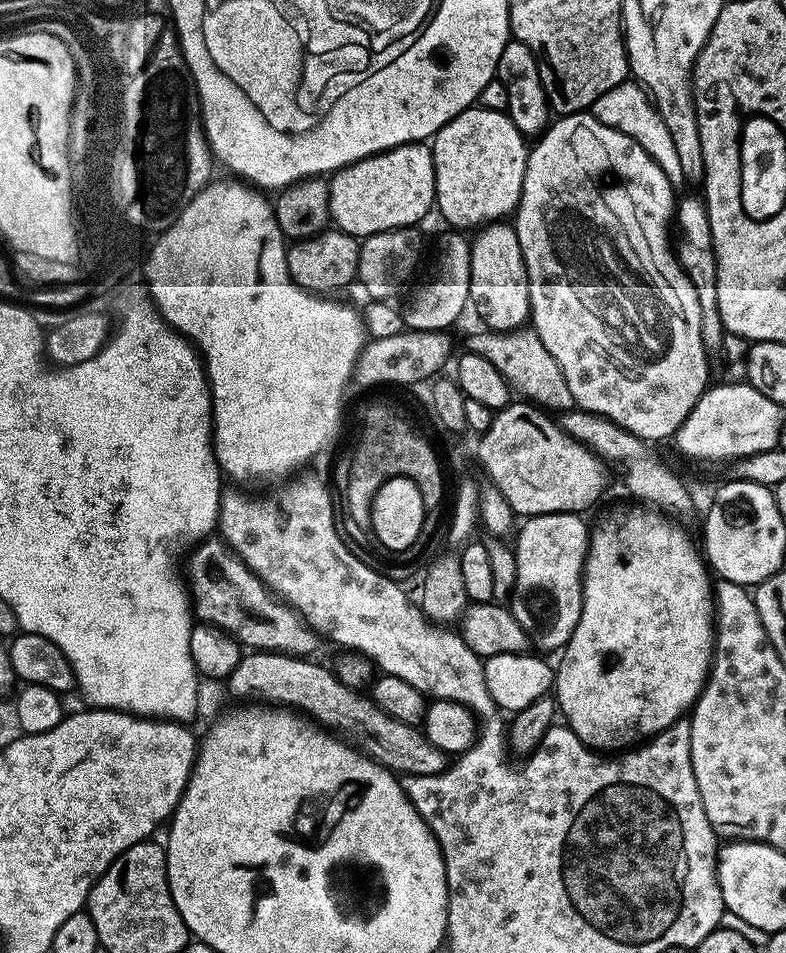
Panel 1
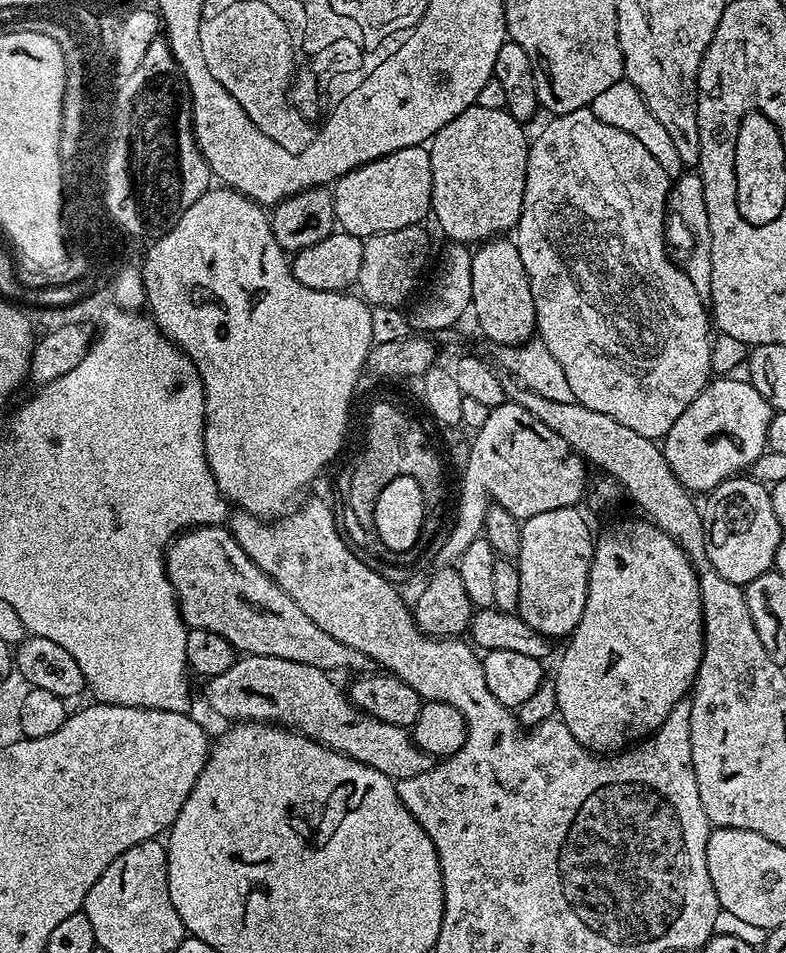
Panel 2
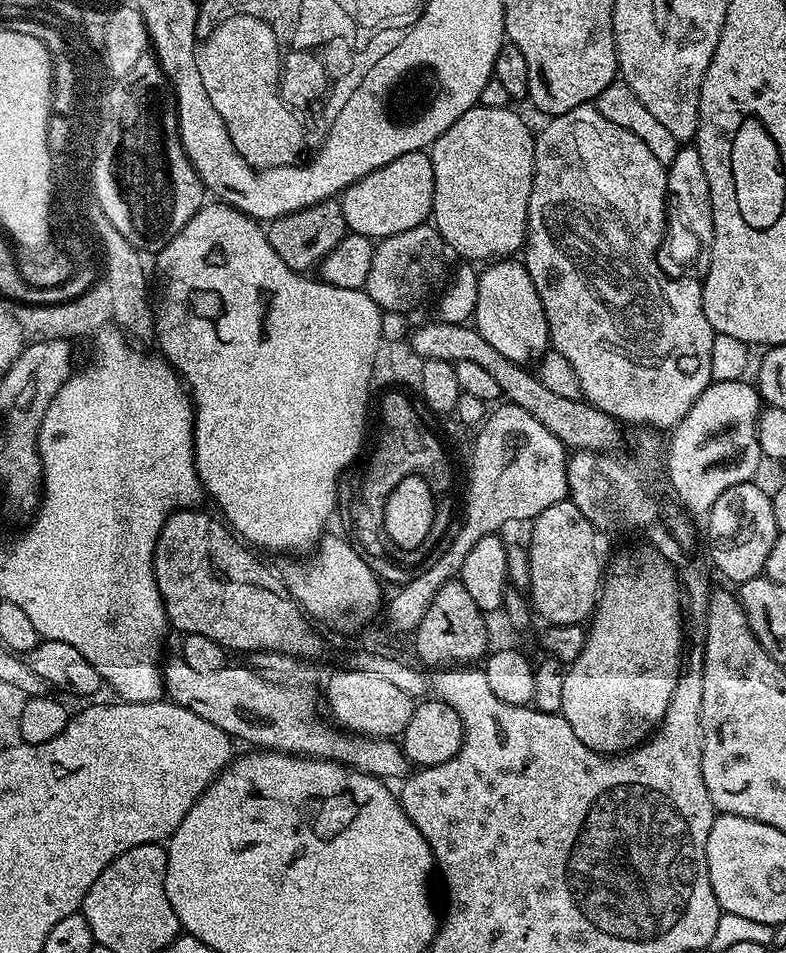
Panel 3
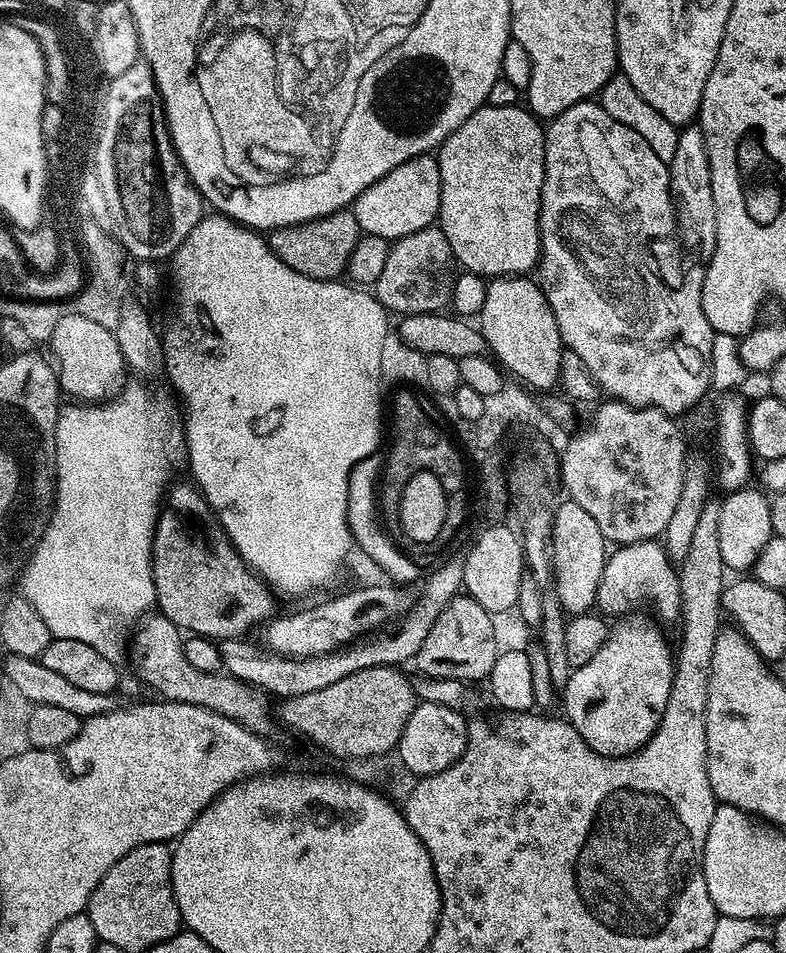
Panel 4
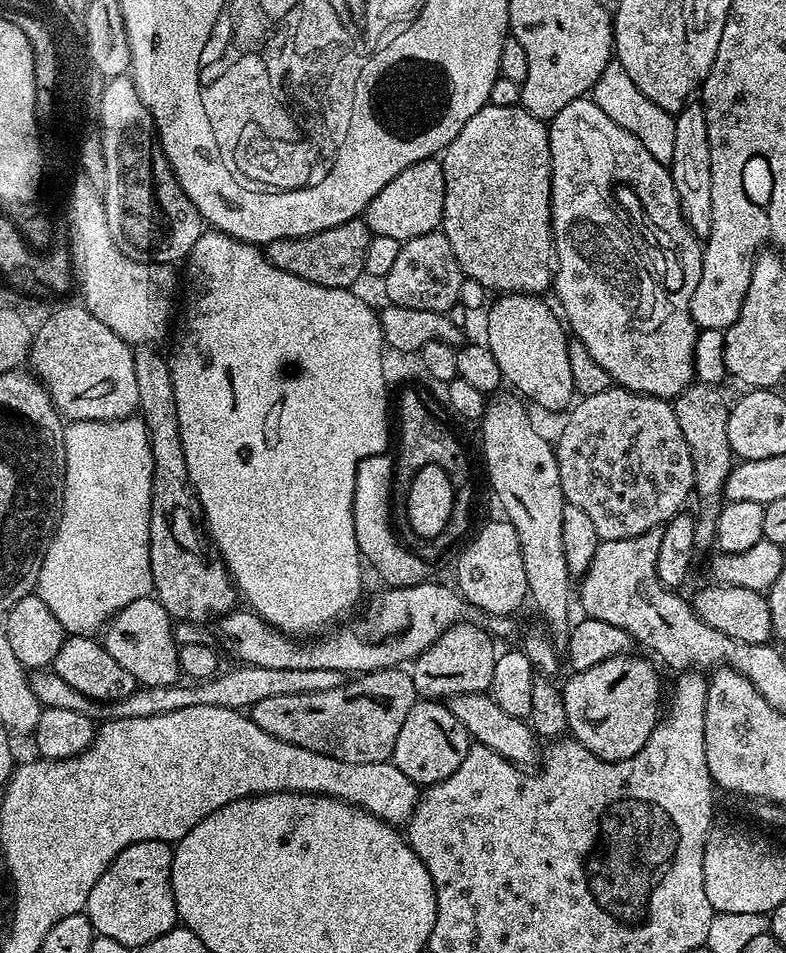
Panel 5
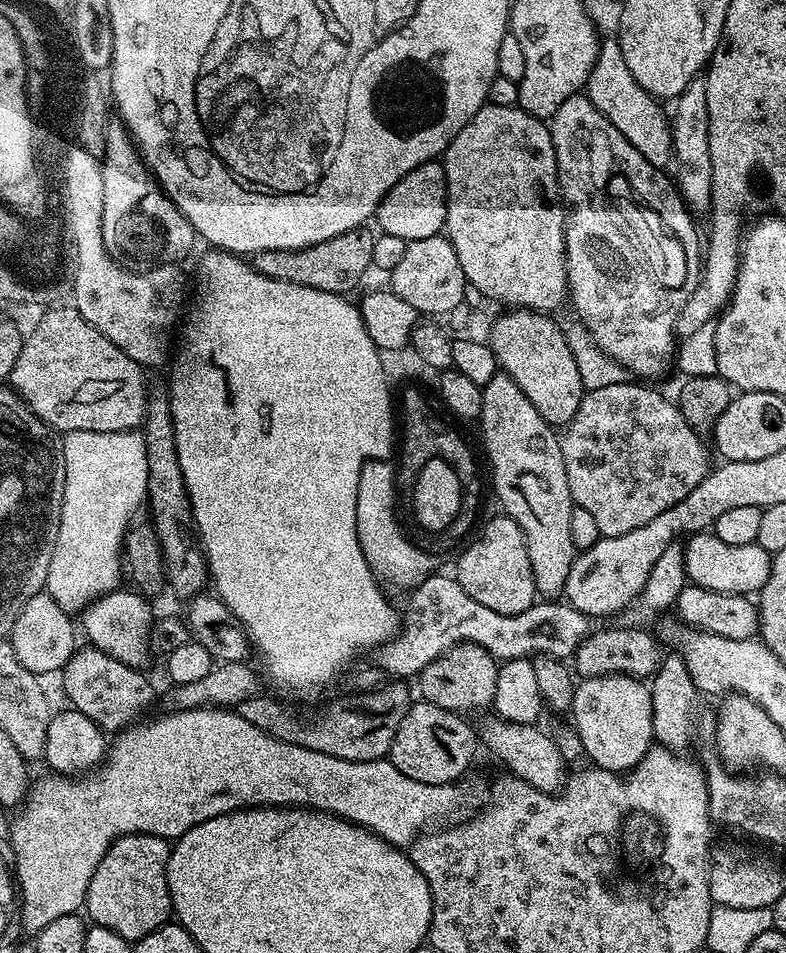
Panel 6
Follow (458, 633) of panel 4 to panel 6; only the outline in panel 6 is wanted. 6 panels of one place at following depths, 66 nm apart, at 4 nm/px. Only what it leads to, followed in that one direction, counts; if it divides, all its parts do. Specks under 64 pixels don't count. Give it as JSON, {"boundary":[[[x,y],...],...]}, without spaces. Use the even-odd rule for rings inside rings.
{"boundary":[[[455,644],[450,650],[446,650],[430,666],[426,666],[420,672],[419,699],[426,704],[442,706],[451,712],[469,714],[479,708],[492,708],[494,702],[494,690],[498,687],[498,670],[500,664],[482,646],[477,644]]]}

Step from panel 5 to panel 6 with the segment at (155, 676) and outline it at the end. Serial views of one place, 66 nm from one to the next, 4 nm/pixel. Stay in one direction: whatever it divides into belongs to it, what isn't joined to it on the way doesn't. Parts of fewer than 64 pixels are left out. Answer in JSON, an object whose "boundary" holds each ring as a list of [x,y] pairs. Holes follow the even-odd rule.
{"boundary":[[[117,590],[115,592],[107,592],[104,596],[99,596],[89,603],[88,607],[83,609],[84,628],[82,624],[82,632],[88,635],[87,643],[93,648],[102,650],[106,654],[110,654],[110,658],[114,658],[118,662],[122,662],[131,668],[141,670],[147,669],[148,664],[148,648],[150,652],[150,637],[154,631],[154,619],[152,620],[152,608],[147,599],[141,593],[135,590]]]}

